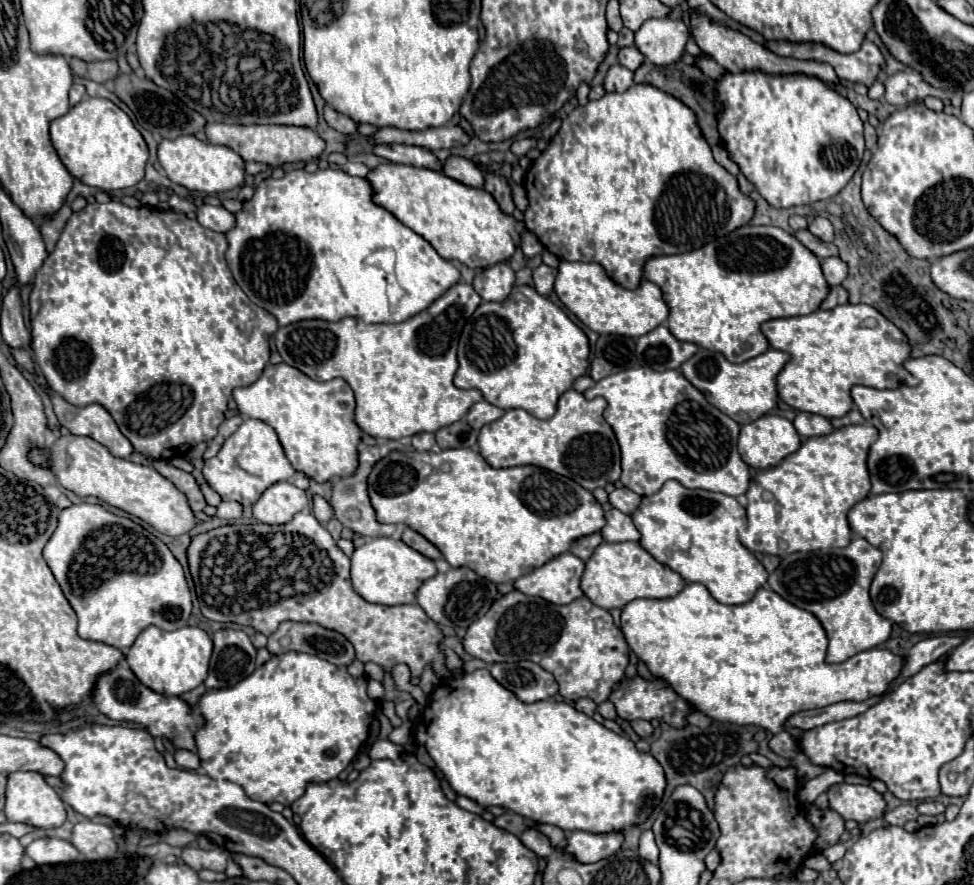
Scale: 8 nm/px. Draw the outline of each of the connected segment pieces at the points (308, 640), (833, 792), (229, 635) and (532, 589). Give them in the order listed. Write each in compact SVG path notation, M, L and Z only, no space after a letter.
M283 622L273 634L267 636L267 650L271 654L283 654L289 650L305 652L305 654L319 656L331 664L337 664L337 666L349 666L355 660L353 644L343 634L323 628L319 624L313 624L313 622Z
M833 784L827 790L829 808L843 820L855 820L859 824L875 820L885 812L885 800L871 786Z
M225 628L213 634L213 656L205 686L227 688L255 670L255 646L243 630Z
M571 552L559 554L533 572L513 582L515 590L527 596L539 596L551 604L569 604L581 596L579 580L585 564Z

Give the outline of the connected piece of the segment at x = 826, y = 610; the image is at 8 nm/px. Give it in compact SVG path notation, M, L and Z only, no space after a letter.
M853 536L845 548L829 548L817 552L797 552L785 556L769 574L769 588L797 608L817 616L823 624L829 648L827 662L843 662L853 654L883 644L891 634L891 622L879 616L869 598L869 584L881 564L881 552L867 540Z

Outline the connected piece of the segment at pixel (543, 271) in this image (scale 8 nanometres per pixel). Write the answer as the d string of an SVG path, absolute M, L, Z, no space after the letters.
M545 264L537 266L533 270L533 280L535 280L535 290L541 294L541 296L547 296L551 290L553 290L553 282L555 282L555 268L549 268Z

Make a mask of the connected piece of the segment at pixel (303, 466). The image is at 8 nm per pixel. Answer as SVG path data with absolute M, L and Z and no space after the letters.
M285 362L267 364L261 378L247 388L235 388L233 398L243 416L259 418L277 432L285 456L307 478L327 482L333 476L351 476L357 470L361 430L353 420L353 390L343 378L319 382Z

